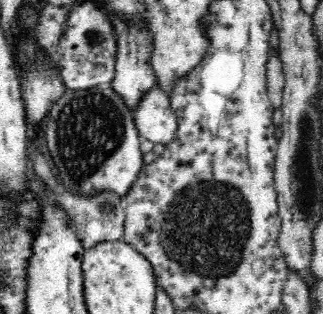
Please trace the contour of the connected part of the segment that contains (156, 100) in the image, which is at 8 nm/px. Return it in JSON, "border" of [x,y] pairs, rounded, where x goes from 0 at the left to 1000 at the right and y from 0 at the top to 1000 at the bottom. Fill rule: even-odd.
{"border":[[[483,264],[424,322],[418,398],[440,446],[511,462],[548,414],[551,379],[536,354],[529,315],[508,280]]]}

